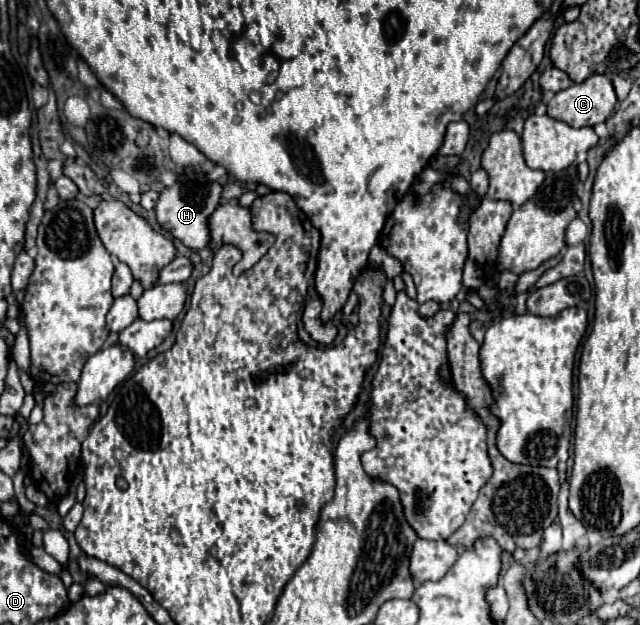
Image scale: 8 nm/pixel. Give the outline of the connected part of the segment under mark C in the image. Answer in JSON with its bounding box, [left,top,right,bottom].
[546,74,616,128]

